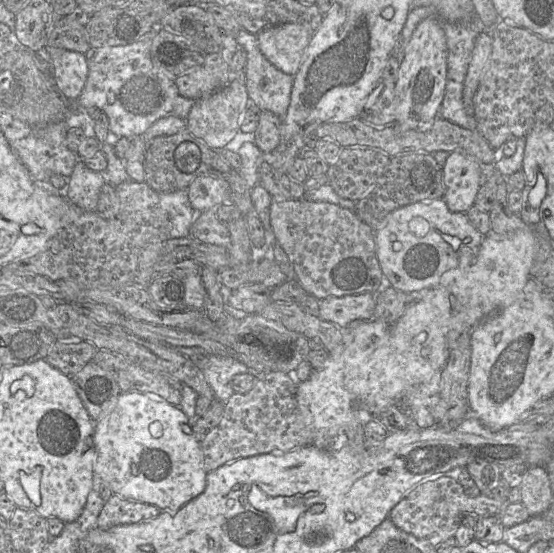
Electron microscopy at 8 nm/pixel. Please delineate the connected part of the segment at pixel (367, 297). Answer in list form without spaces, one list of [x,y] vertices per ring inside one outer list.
[[[376,293],[327,297],[320,300],[318,317],[343,328],[354,320],[372,320],[375,306]]]

